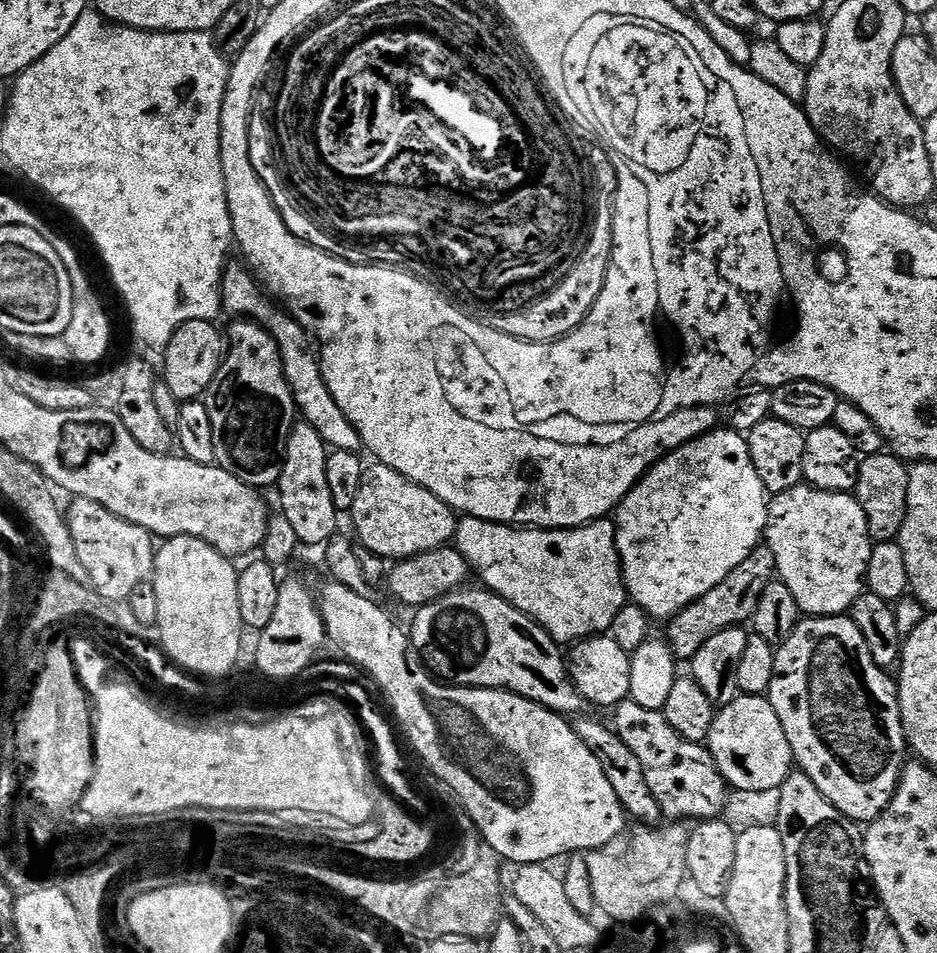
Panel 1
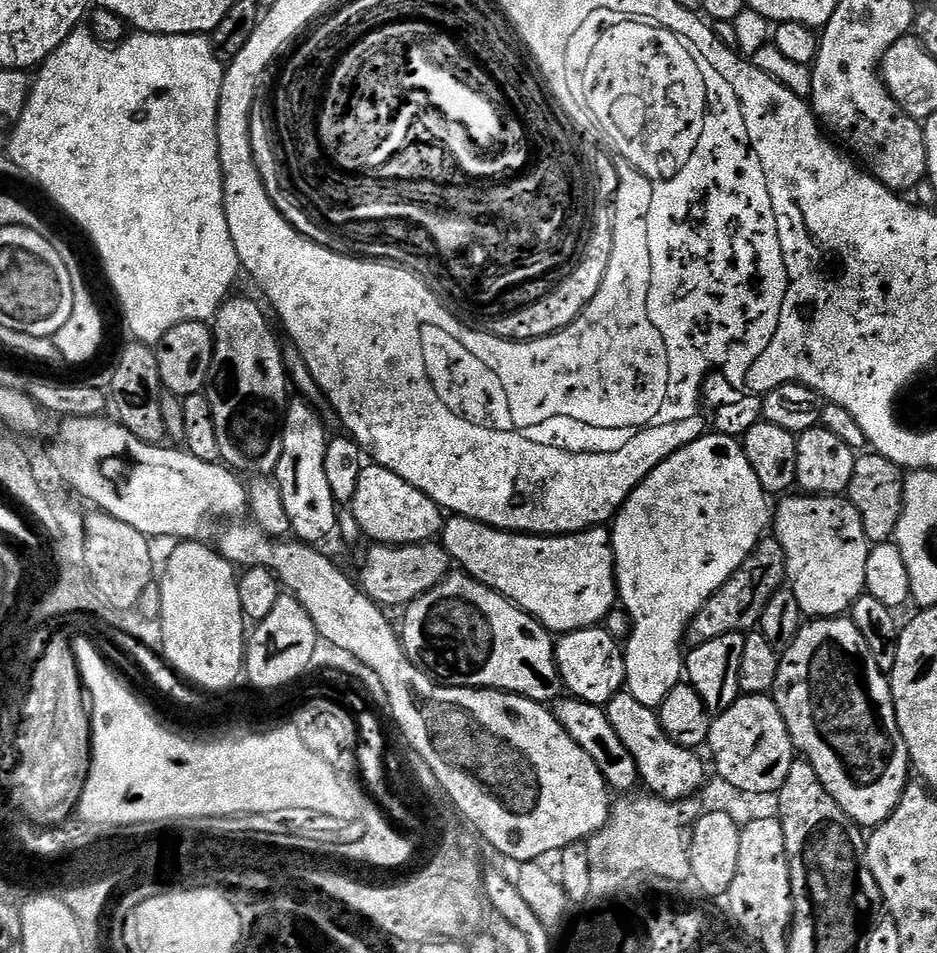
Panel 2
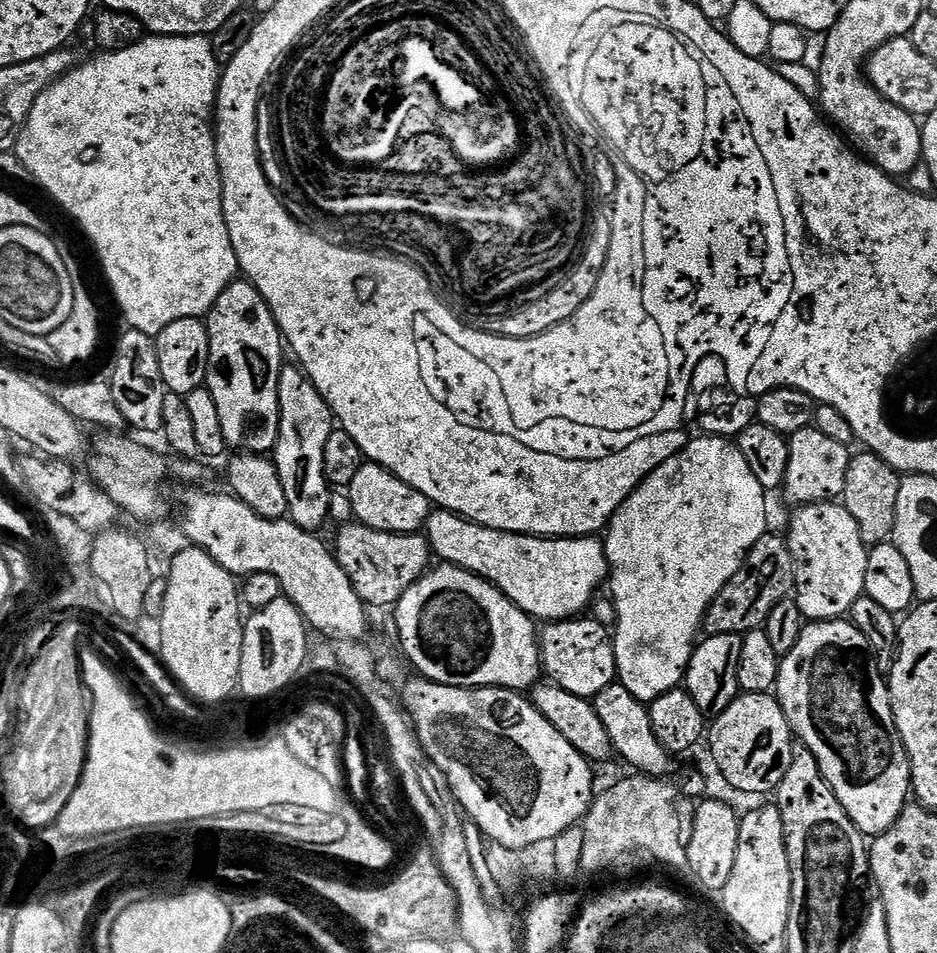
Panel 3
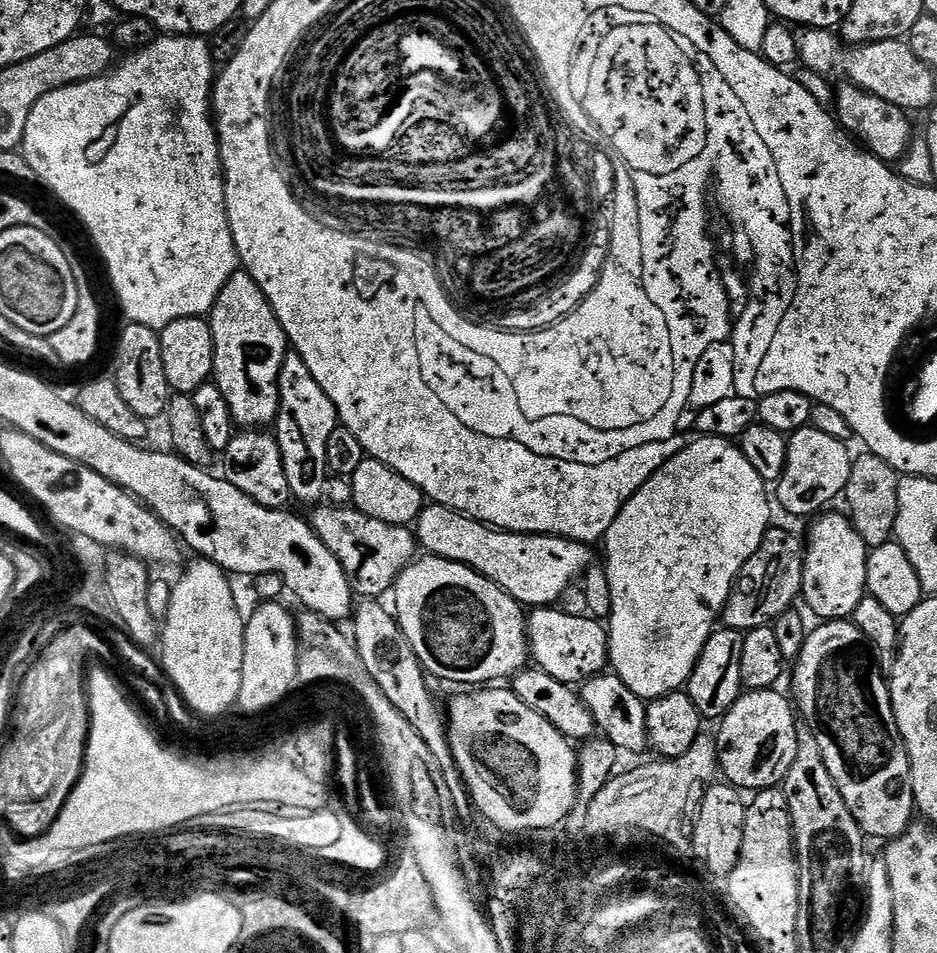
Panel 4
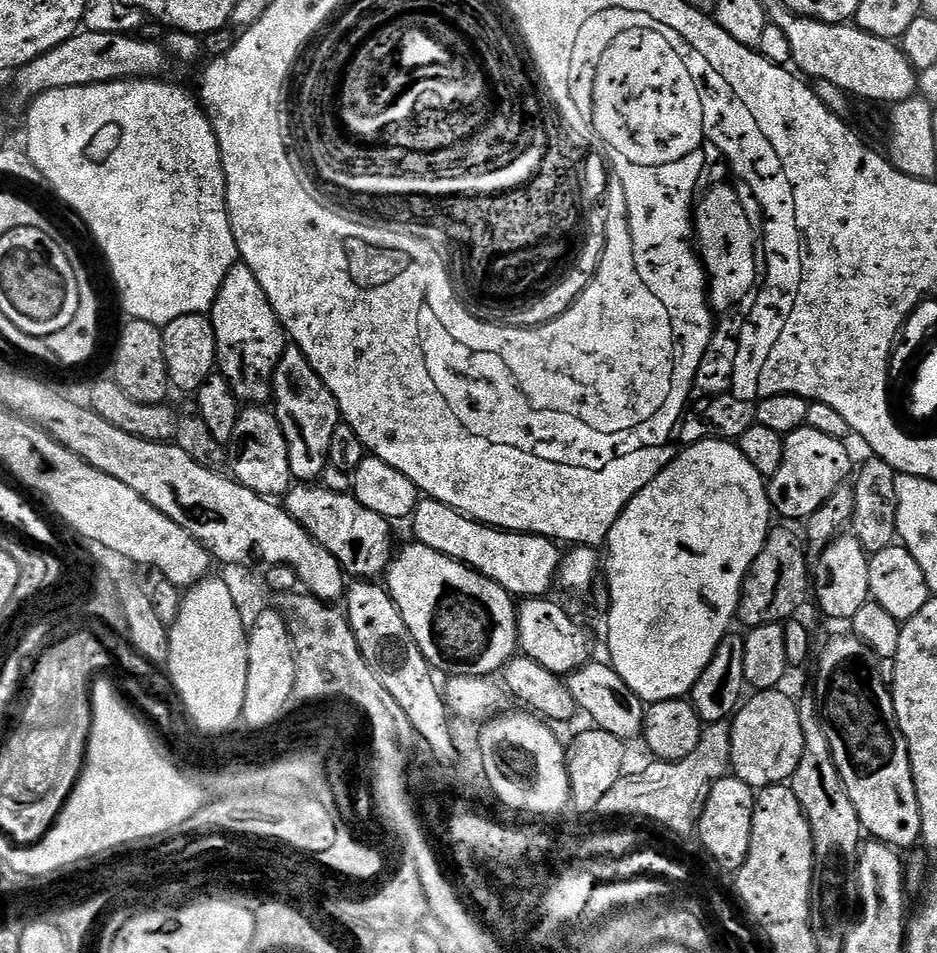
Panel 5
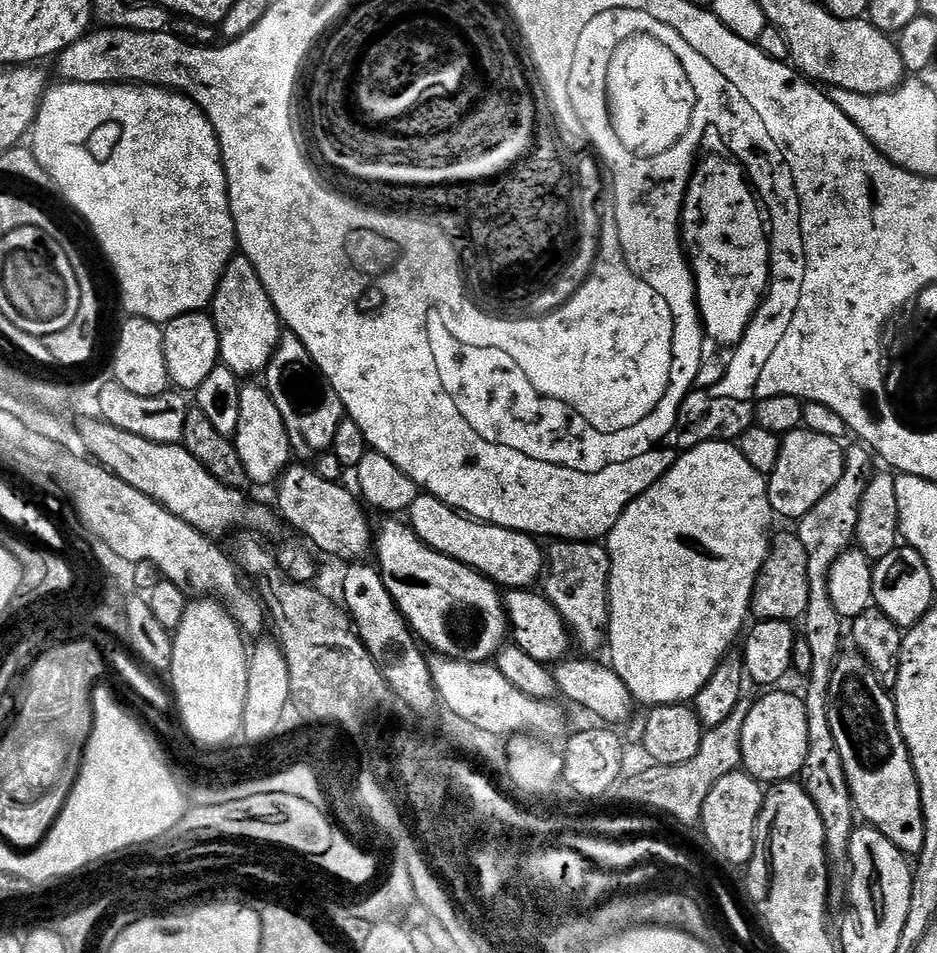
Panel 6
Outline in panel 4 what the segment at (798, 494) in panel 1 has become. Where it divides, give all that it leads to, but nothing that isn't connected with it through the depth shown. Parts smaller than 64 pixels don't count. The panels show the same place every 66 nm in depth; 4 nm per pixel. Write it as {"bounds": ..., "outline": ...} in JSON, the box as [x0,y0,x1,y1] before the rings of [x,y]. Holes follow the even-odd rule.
{"bounds":[802,511,870,622],"outline":[[[829,511],[827,514],[820,514],[811,521],[812,529],[806,535],[806,547],[804,550],[804,587],[802,589],[802,600],[808,603],[808,608],[817,616],[817,621],[827,622],[829,620],[848,620],[854,614],[854,610],[858,606],[858,602],[862,602],[866,595],[868,583],[866,582],[866,566],[868,565],[868,553],[870,551],[868,545],[862,542],[862,538],[856,532],[855,526],[847,515]]]}

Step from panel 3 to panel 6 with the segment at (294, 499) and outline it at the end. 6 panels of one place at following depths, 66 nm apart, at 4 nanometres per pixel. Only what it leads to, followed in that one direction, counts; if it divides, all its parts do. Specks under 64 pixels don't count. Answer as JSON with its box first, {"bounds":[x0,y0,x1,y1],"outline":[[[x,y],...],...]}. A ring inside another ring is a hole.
{"bounds":[266,335,346,458],"outline":[[[281,335],[280,345],[270,358],[266,369],[266,387],[274,398],[274,406],[282,413],[286,422],[286,434],[292,443],[293,453],[305,452],[309,458],[324,454],[331,449],[338,426],[346,419],[342,398],[330,386],[327,378],[320,373],[310,350],[302,346],[297,336]]]}

